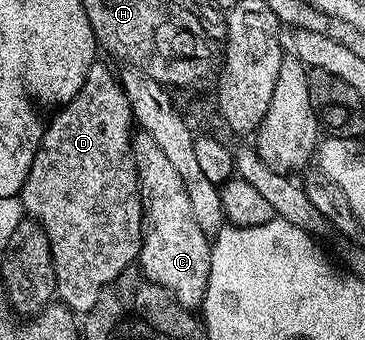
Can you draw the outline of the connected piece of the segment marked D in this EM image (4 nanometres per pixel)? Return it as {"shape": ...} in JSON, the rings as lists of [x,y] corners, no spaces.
{"shape":[[[92,64],[78,95],[47,122],[24,188],[18,194],[23,212],[27,216],[29,213],[32,216],[29,218],[43,229],[48,242],[55,296],[59,304],[76,315],[87,315],[90,307],[98,303],[102,287],[122,275],[124,269],[137,264],[140,239],[144,235],[144,208],[140,205],[140,184],[132,158],[134,120],[131,105],[118,84],[117,74],[100,64]]]}

